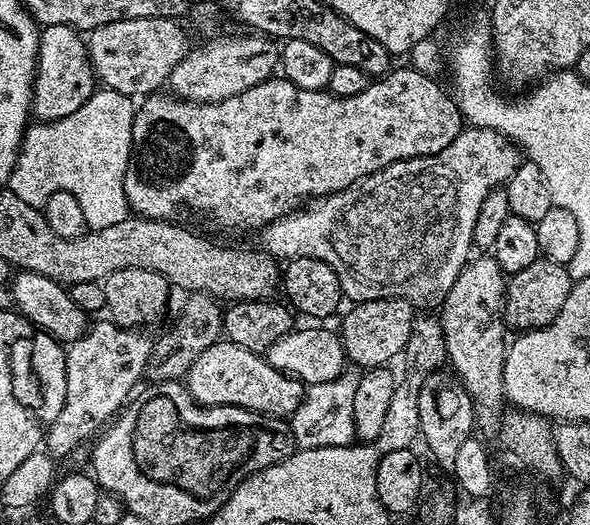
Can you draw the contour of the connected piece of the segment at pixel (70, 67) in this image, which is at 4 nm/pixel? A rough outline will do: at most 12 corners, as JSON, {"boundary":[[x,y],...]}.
{"boundary":[[43,27],[31,115],[55,122],[96,90],[84,36]]}

